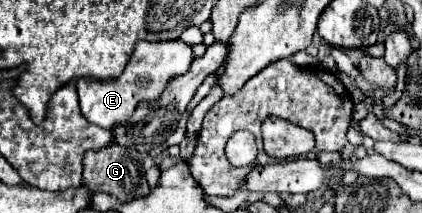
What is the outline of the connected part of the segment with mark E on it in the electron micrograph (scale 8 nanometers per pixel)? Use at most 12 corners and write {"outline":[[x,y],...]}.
{"outline":[[182,39],[138,41],[118,79],[78,79],[88,123],[112,129],[160,97],[194,55]]}

